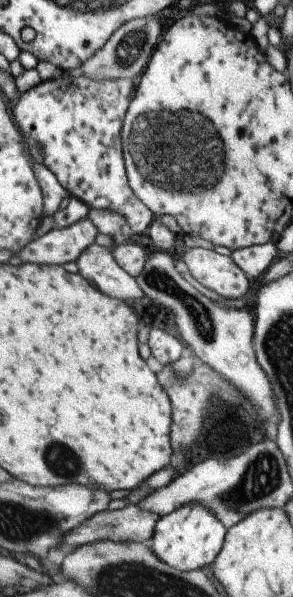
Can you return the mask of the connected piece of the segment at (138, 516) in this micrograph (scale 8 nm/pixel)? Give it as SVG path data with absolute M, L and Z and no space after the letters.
M139 505L123 507L116 511L104 510L91 515L83 525L63 535L62 543L81 546L93 541L137 541L148 543L153 535L159 515L139 509Z

